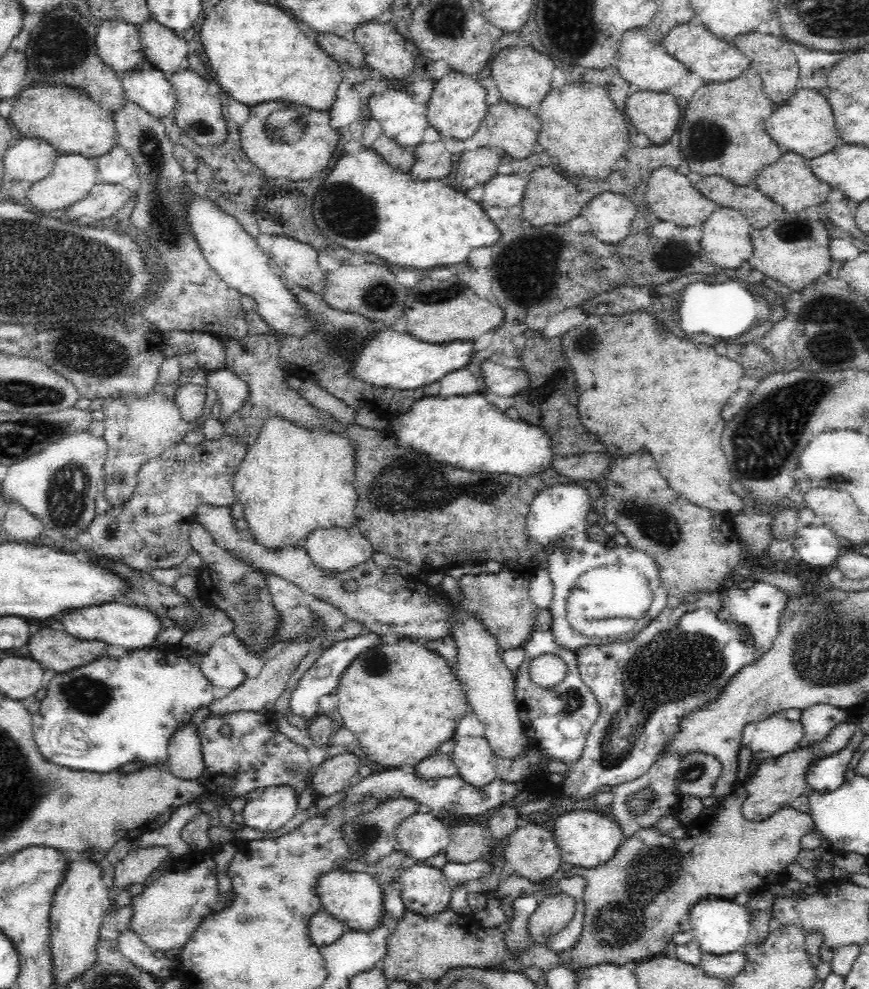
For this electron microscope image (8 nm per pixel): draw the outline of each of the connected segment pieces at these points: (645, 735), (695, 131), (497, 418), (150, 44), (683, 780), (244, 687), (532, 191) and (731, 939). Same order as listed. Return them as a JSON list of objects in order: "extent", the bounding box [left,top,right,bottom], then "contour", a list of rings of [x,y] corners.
[{"extent":[556,592,758,802],"contour":[[[720,592],[706,593],[705,595],[702,594],[700,604],[694,604],[694,606],[696,606],[696,608],[694,608],[692,612],[686,612],[684,610],[684,614],[681,614],[682,618],[680,618],[680,626],[678,626],[678,616],[674,618],[674,616],[672,616],[672,610],[668,610],[668,607],[666,607],[653,621],[651,621],[649,625],[646,625],[638,635],[628,638],[628,642],[626,642],[626,639],[619,639],[603,642],[601,645],[592,644],[586,648],[579,648],[575,652],[581,677],[586,683],[586,686],[590,687],[590,690],[594,693],[594,696],[601,704],[601,711],[600,716],[592,725],[592,728],[588,733],[582,756],[575,763],[570,764],[569,772],[567,775],[564,775],[564,778],[562,778],[562,783],[558,786],[556,794],[558,798],[556,799],[561,801],[569,800],[570,802],[588,800],[588,798],[592,798],[596,792],[598,792],[600,786],[615,787],[616,785],[636,780],[639,776],[646,774],[646,771],[652,766],[654,760],[657,759],[658,752],[661,752],[668,740],[672,738],[674,732],[680,730],[681,719],[689,712],[700,710],[701,707],[708,706],[710,702],[721,694],[726,683],[728,683],[729,680],[741,670],[742,666],[753,663],[758,657],[756,649],[754,649],[753,637],[750,632],[747,632],[747,628],[744,625],[732,625],[729,624],[729,622],[720,620]]]},{"extent":[680,70,783,186],"contour":[[[746,70],[738,78],[725,82],[702,85],[688,103],[684,118],[680,122],[681,151],[692,172],[704,177],[718,175],[736,186],[753,182],[764,167],[770,166],[783,153],[765,129],[766,121],[775,111],[773,101],[765,95],[763,84],[756,72]]]},{"extent":[388,393,552,476],"contour":[[[485,393],[422,398],[414,401],[409,412],[388,421],[401,448],[414,448],[433,461],[455,469],[530,476],[552,466],[548,434],[532,424],[504,418],[502,412],[486,400]]]},{"extent":[138,19,192,75],"contour":[[[153,19],[143,22],[138,27],[145,58],[167,75],[177,71],[192,48],[184,36]]]},{"extent":[674,752,723,798],"contour":[[[693,752],[681,757],[677,775],[674,776],[680,797],[706,798],[713,795],[714,787],[722,779],[723,766],[709,753]]]},{"extent":[210,638,311,714],"contour":[[[300,638],[272,653],[265,660],[261,673],[256,678],[246,678],[245,681],[238,685],[228,696],[214,700],[210,705],[210,712],[213,714],[230,714],[230,712],[248,711],[248,712],[272,712],[276,700],[280,698],[286,688],[286,682],[290,680],[292,673],[300,666],[302,659],[311,650],[310,639]]]},{"extent":[521,167,583,228],"contour":[[[550,167],[537,168],[531,172],[531,179],[527,184],[521,205],[523,214],[521,219],[540,228],[542,225],[558,225],[581,216],[583,207],[577,201],[579,190],[576,185],[564,180],[559,170]]]},{"extent":[690,897,751,956],"contour":[[[716,897],[702,900],[691,909],[690,920],[690,932],[698,942],[702,953],[722,956],[738,952],[747,944],[751,927],[750,915],[745,906],[736,902]]]}]

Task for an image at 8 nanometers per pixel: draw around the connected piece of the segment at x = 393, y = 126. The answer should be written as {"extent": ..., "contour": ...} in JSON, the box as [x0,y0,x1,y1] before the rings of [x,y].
{"extent":[367,89,429,147],"contour":[[[387,89],[381,94],[373,94],[367,106],[373,120],[381,126],[381,132],[395,140],[400,146],[417,147],[423,143],[423,136],[429,127],[426,104],[418,104],[413,96],[404,91]]]}

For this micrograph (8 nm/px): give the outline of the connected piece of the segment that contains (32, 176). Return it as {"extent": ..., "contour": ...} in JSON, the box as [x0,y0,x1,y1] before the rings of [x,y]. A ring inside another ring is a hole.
{"extent":[3,138,59,182],"contour":[[[22,138],[7,150],[3,157],[5,172],[28,182],[38,182],[48,176],[59,158],[49,142],[38,138]]]}

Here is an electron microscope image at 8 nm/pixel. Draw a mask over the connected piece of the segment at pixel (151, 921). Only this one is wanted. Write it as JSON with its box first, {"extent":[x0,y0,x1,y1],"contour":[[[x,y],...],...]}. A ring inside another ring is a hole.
{"extent":[129,852,233,953],"contour":[[[208,852],[202,854],[200,860],[192,858],[190,854],[190,858],[182,860],[182,864],[176,864],[174,870],[167,870],[131,902],[129,928],[153,951],[160,950],[164,953],[172,948],[183,947],[205,916],[216,911],[218,905],[224,908],[233,898],[231,892],[224,896],[219,894],[216,885],[217,865]],[[182,864],[190,864],[190,868],[182,868]],[[170,902],[174,906],[164,906]]]}

